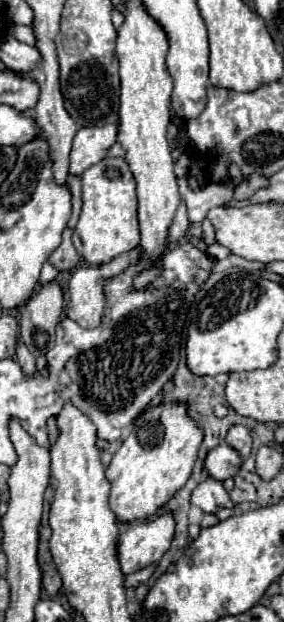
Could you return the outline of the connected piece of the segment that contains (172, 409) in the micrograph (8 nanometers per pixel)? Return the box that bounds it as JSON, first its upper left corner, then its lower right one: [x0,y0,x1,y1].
[106,401,204,521]

